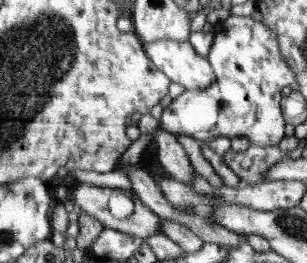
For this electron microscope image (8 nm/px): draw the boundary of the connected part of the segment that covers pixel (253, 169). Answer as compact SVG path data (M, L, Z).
M251 144L245 151L236 152L231 148L228 149L222 156L222 160L243 184L254 186L268 181L264 180L264 174L268 172L268 168L289 156L290 152L280 151L278 145L269 147Z

